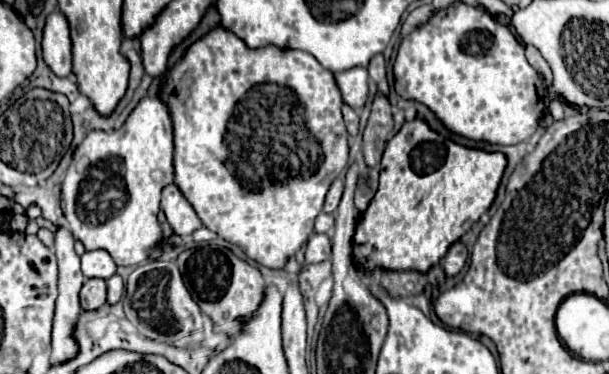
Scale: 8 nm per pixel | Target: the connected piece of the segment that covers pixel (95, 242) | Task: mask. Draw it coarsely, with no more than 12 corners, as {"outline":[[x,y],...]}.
{"outline":[[145,96],[91,130],[61,190],[85,250],[139,266],[161,242],[173,126]]}

